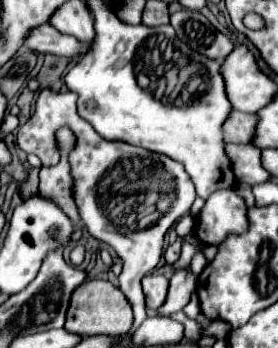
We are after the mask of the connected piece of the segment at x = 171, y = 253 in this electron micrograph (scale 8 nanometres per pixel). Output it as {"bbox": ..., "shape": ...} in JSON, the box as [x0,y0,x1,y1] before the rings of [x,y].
{"bbox":[165,237,185,265],"shape":[[[177,237],[177,241],[171,243],[171,245],[165,249],[165,261],[167,261],[169,265],[171,265],[173,261],[177,261],[177,257],[179,257],[179,253],[181,253],[181,245],[183,245],[183,241],[185,241],[185,239]]]}

